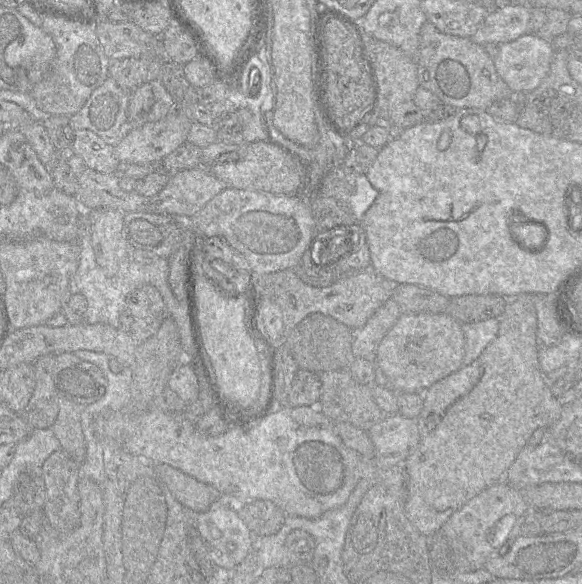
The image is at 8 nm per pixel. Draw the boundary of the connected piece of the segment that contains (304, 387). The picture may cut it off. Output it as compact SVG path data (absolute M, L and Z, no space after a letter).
M299 368L292 381L287 405L316 407L321 395L321 386L319 374Z

